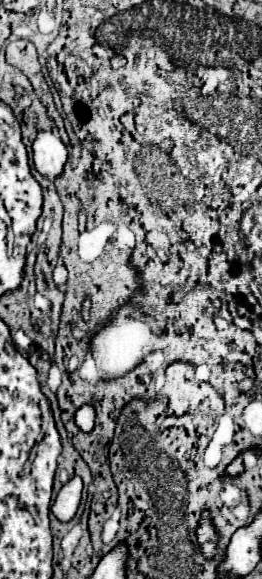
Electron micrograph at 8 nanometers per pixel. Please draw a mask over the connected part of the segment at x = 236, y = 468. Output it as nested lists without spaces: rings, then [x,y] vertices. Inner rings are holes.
[[[240,452],[240,456],[236,456],[224,470],[224,476],[240,476],[244,472],[244,462],[242,462],[244,452]]]

